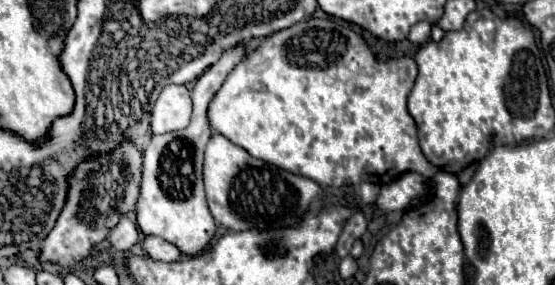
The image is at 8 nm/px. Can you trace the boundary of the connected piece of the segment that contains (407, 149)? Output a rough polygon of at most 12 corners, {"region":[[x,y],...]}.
{"region":[[347,22],[275,32],[213,132],[321,186],[433,178],[407,94]]}

